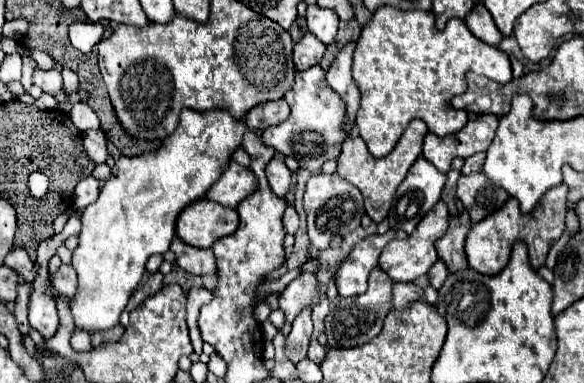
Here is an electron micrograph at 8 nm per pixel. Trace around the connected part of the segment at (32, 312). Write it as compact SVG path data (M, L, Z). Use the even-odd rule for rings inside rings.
M70 213L61 233L55 234L49 240L39 242L37 246L37 260L35 260L37 274L35 274L33 292L29 298L29 324L45 338L55 336L57 326L59 326L57 300L49 286L49 260L68 237L79 235L81 227L81 218L75 213Z

